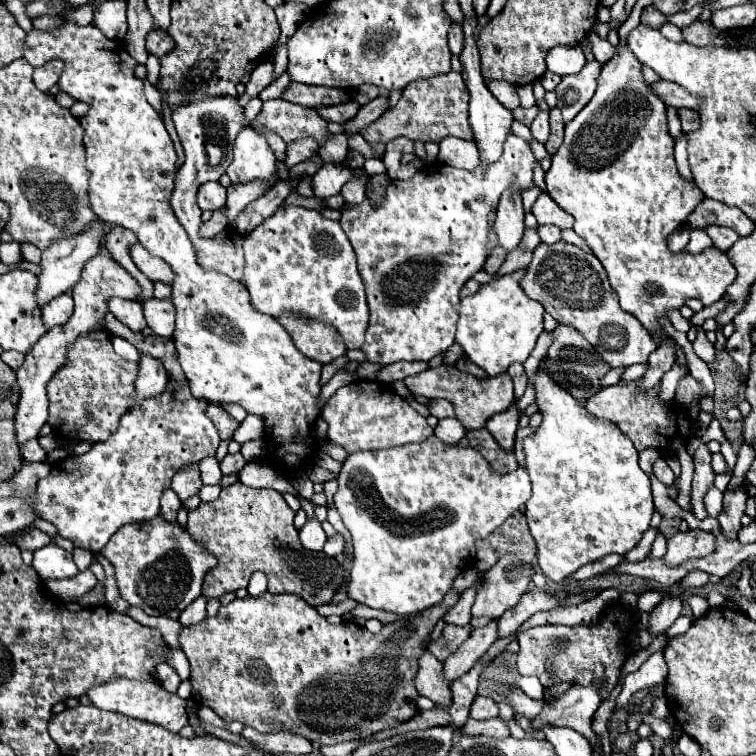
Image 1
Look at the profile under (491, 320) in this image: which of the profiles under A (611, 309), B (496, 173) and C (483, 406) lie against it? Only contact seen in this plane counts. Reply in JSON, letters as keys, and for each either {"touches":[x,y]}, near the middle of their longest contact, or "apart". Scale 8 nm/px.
{"A":{"touches":[527,294]},"B":{"touches":[457,320]},"C":{"touches":[498,374]}}

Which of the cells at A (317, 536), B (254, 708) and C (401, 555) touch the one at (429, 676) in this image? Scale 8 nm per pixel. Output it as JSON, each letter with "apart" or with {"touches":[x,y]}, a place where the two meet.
{"A":"apart","B":{"touches":[416,672]},"C":"apart"}

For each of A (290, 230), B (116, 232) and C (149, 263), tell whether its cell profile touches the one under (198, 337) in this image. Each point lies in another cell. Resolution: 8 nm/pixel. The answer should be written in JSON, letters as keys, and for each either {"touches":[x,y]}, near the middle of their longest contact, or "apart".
{"A":{"touches":[252,303]},"B":{"touches":[126,228]},"C":{"touches":[158,257]}}

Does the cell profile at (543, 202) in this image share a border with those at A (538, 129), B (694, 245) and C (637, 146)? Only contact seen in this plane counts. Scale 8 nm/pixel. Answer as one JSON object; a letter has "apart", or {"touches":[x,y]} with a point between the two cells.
{"A":"apart","B":"apart","C":{"touches":[562,208]}}

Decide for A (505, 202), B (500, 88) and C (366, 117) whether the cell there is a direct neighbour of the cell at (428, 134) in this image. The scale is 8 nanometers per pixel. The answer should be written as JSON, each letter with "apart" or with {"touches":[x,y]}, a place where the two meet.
{"A":"apart","B":"apart","C":{"touches":[373,120]}}

